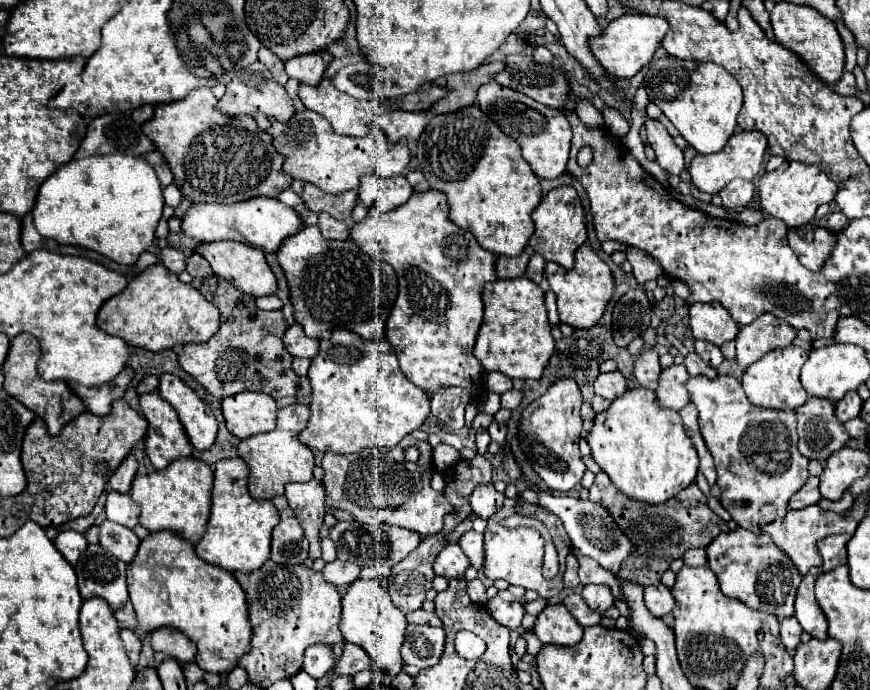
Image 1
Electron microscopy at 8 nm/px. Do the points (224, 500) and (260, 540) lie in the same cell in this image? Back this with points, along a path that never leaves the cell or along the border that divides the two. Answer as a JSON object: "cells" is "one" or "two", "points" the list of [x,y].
{"cells":"one","points":[[231,507],[239,529]]}

